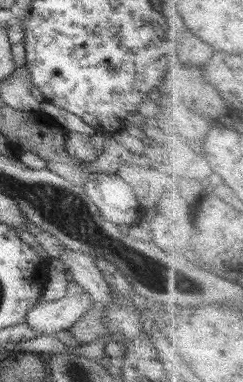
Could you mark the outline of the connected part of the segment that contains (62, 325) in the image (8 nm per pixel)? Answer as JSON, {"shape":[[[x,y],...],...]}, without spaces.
{"shape":[[[87,292],[76,296],[65,295],[51,302],[37,303],[27,311],[25,321],[41,336],[55,335],[60,330],[72,327],[91,310],[91,306],[92,296]]]}

